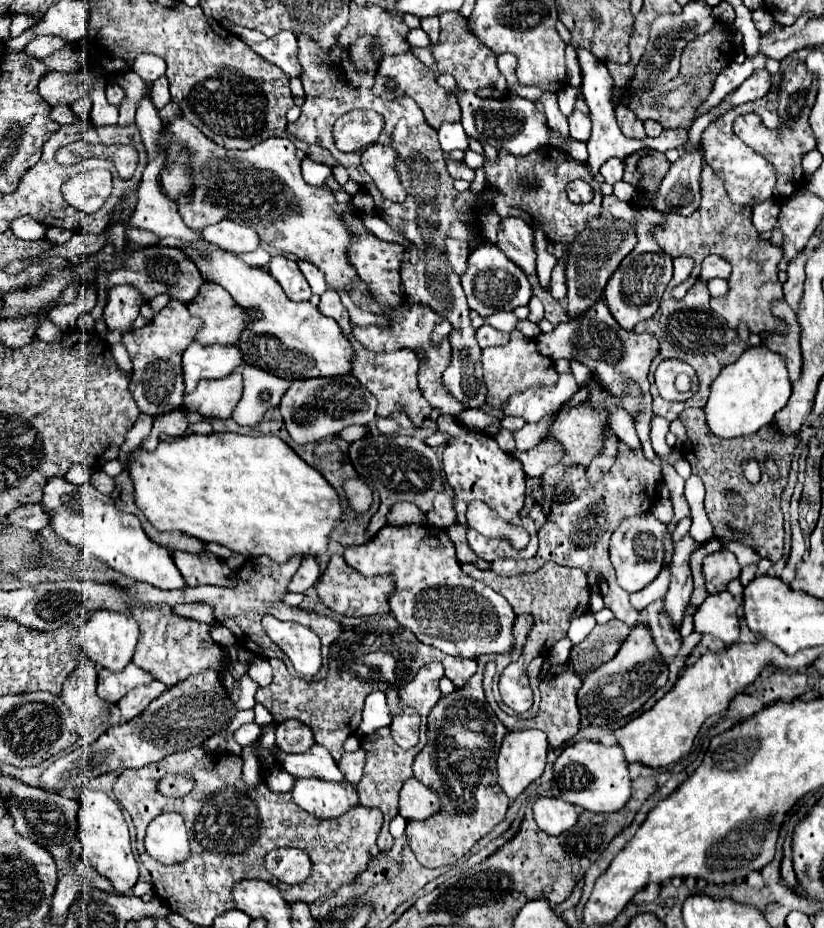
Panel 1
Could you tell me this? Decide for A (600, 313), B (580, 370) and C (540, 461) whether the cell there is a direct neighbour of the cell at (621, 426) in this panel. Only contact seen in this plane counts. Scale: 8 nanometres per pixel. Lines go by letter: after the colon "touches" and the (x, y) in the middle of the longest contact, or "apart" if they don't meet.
A: touches (637, 434)
B: apart
C: apart

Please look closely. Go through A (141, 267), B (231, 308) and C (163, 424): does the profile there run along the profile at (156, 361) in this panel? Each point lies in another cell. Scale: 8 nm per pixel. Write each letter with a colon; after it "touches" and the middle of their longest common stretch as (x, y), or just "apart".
A: touches (179, 301)
B: touches (198, 318)
C: touches (168, 411)

